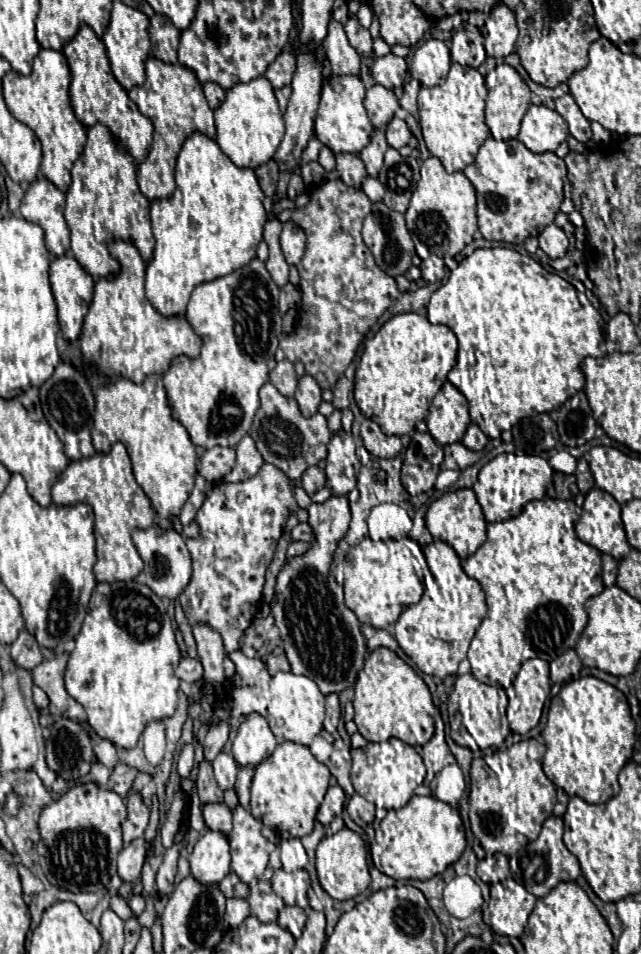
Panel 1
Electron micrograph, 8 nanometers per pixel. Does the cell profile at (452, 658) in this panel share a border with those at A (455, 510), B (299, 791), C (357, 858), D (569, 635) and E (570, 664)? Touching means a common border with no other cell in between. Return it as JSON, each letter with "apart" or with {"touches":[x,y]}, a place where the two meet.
{"A":{"touches":[450,546]},"B":"apart","C":"apart","D":{"touches":[485,603]},"E":"apart"}

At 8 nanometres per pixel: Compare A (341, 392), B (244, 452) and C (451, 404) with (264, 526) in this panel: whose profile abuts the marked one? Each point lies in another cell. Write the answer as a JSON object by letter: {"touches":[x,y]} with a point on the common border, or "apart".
{"A":"apart","B":{"touches":[244,479]},"C":"apart"}

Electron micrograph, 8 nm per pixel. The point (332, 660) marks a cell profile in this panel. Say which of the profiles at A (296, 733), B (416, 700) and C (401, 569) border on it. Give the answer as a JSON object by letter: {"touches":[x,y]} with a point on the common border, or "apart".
{"A":{"touches":[309,679]},"B":{"touches":[360,671]},"C":{"touches":[349,607]}}

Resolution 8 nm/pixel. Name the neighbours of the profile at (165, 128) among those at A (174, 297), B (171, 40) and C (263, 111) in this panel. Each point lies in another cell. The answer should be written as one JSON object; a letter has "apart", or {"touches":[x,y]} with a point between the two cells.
{"A":{"touches":[176,161]},"B":{"touches":[161,60]},"C":{"touches":[214,123]}}

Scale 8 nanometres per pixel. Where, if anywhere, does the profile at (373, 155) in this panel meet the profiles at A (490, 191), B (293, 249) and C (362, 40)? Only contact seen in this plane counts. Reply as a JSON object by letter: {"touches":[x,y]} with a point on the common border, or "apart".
{"A":"apart","B":"apart","C":"apart"}

